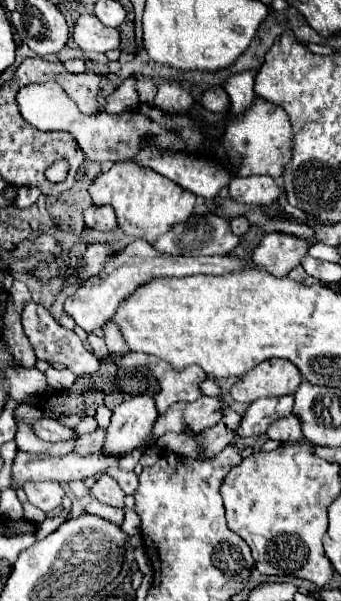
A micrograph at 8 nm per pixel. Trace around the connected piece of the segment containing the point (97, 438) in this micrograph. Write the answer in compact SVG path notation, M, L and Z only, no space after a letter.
M96 429L94 433L82 435L82 437L76 439L74 451L76 451L78 455L90 455L90 453L100 451L102 443L104 443L104 429Z

